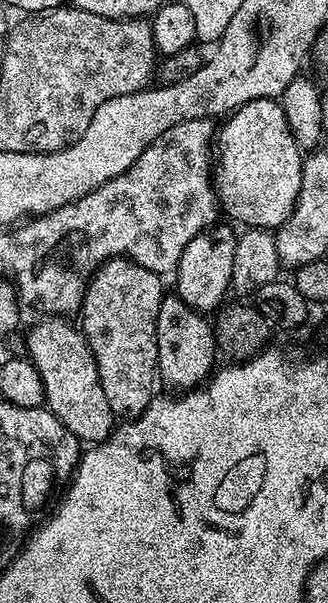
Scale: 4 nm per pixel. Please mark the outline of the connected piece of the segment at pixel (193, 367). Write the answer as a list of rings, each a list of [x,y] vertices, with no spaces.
[[[175,292],[165,293],[158,308],[156,335],[158,336],[158,360],[156,368],[161,383],[169,386],[172,392],[187,392],[207,383],[217,365],[216,332],[201,311],[190,308]]]

